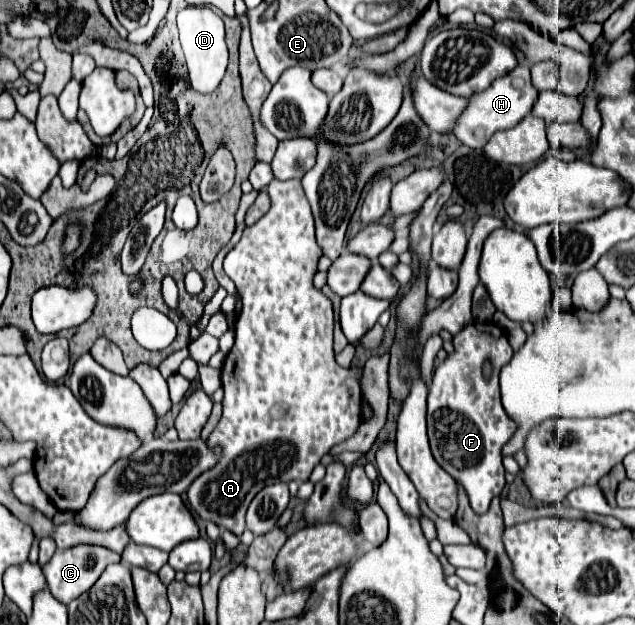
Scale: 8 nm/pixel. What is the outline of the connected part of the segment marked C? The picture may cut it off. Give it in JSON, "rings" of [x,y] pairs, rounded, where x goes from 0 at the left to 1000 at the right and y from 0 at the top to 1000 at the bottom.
{"rings":[[[124,872],[124,875],[112,875],[106,882],[90,882],[80,891],[80,898],[71,904],[74,936],[77,936],[80,949],[87,952],[87,958],[93,958],[96,965],[106,968],[115,958],[121,958],[128,949],[143,942],[172,901],[187,901],[187,898],[191,898],[187,885],[165,878],[165,875],[150,875],[150,872]]]}

